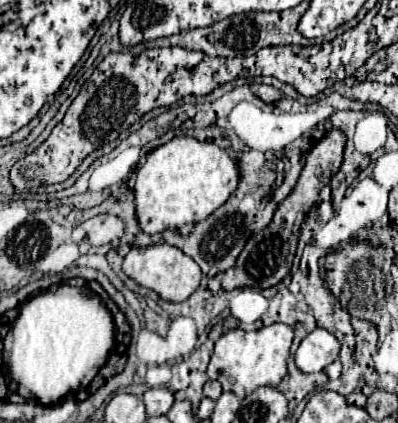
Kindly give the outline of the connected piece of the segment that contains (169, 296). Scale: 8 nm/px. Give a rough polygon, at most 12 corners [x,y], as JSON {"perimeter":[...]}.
{"perimeter":[[134,247],[124,273],[164,301],[186,301],[200,267],[178,247]]}

